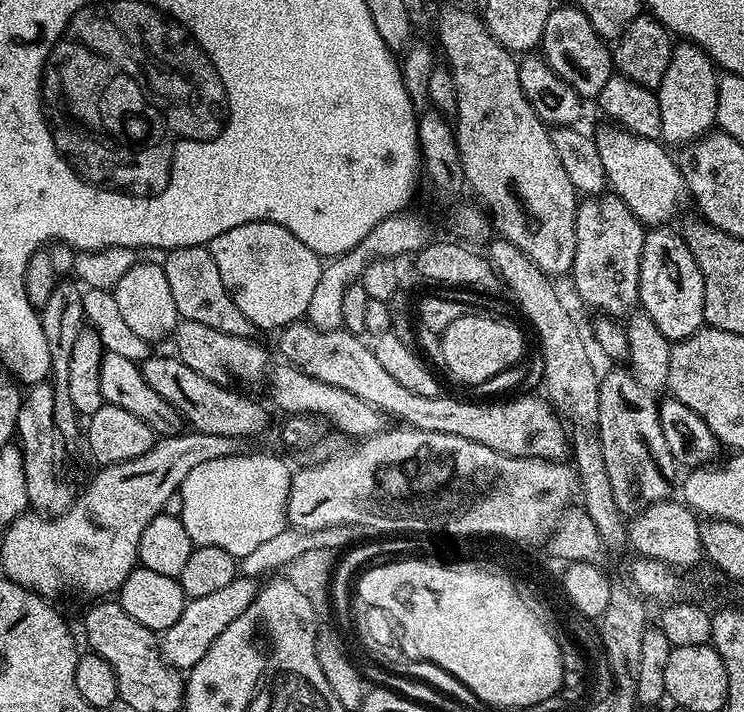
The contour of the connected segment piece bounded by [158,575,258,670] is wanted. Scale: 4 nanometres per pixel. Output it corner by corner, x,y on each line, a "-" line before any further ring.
239,575
234,582
230,582
230,586
217,590
215,594
188,600
182,610
182,618
178,618
178,622
174,622
174,626
159,637
160,654
164,661
177,670
187,670
202,662
202,654
210,650
214,638
218,638
218,634
222,634
222,630
226,630
226,626
230,626
230,622
234,622
234,618
238,618
250,602
254,602
257,591
258,584
253,577

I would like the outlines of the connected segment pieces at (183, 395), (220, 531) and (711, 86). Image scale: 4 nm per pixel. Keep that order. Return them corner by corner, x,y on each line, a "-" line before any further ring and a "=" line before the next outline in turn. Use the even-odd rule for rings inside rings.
150,354
144,360
139,361
139,365
142,378
146,378
150,390
154,390
162,398
166,398
166,402
170,402
170,406
176,408
177,412
186,421
189,429
201,432
202,434
247,438
247,436
258,435
268,424
267,410
258,401
251,400
248,397
251,395
234,388
223,388
220,384
210,382
210,378
202,378
202,374
198,374
195,370
190,370
190,366
183,364
175,355
156,356
156,354
=
252,452
249,456
237,454
214,458
210,462
202,462
186,474
179,494
182,510
179,516
186,526
186,534
190,534
193,545
222,546
226,554
234,557
252,553
262,542
274,538
284,527
288,518
288,495
293,469
287,468
276,456
267,456
264,452
=
680,42
673,47
670,66
656,92
658,110
662,110
662,134
665,145
683,146
707,136
716,124
720,76
715,64
696,44

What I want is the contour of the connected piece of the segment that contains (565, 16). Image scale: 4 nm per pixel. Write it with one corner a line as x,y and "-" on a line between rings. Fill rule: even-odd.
553,7
550,18
546,18
546,30
540,39
540,48
544,59
548,61
548,65
554,70
554,74
562,77
582,98
588,98
588,96
592,96
592,98
599,97
602,86
606,86
606,82
614,74
613,49
601,38
598,30
590,24
590,18
586,18
586,14
582,14
582,10
577,8

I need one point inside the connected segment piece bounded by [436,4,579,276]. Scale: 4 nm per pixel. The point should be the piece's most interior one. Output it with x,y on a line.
508,158

